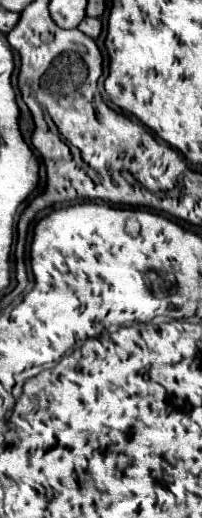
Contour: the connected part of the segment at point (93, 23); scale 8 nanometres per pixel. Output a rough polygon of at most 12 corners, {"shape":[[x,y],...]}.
{"shape":[[84,18],[78,26],[84,34],[98,38],[102,22]]}

